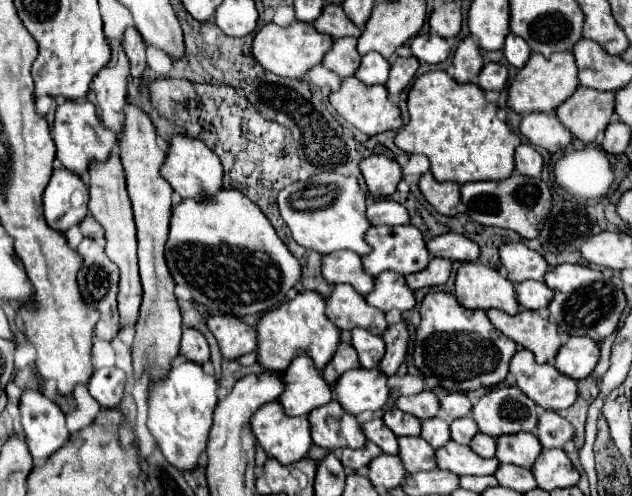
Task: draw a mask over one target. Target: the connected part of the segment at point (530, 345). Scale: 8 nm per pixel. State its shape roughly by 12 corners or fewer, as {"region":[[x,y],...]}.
{"region":[[490,308],[496,330],[550,364],[562,346],[556,326],[538,312],[516,316]]}

